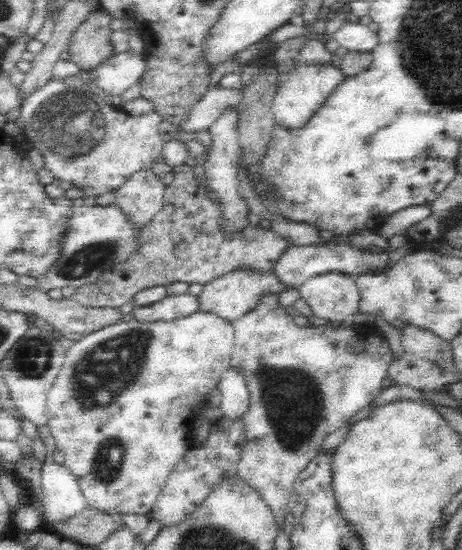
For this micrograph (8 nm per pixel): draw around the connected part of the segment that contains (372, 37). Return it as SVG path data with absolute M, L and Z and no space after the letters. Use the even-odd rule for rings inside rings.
M355 19L338 29L333 38L338 45L347 48L350 52L371 52L379 42L377 32L369 26L359 24Z

